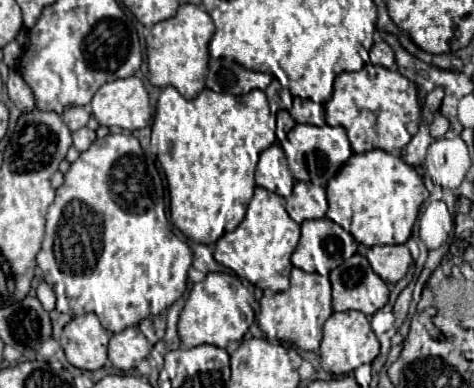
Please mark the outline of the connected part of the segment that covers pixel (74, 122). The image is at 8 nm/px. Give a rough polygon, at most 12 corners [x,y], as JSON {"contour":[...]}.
{"contour":[[69,107],[63,121],[71,131],[87,125],[89,113],[83,107]]}

